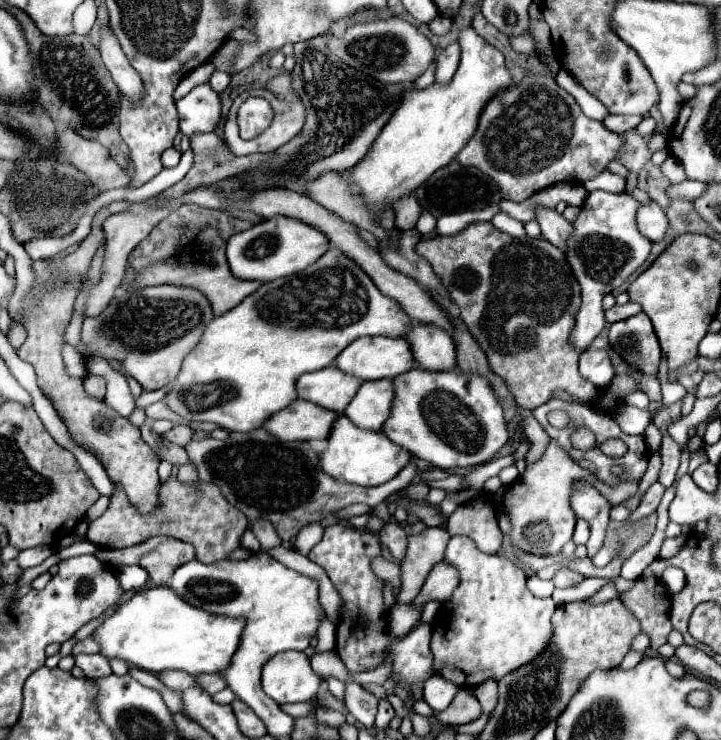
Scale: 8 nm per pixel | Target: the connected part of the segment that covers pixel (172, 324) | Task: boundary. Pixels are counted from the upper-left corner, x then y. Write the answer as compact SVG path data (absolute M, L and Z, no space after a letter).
M161 285L139 291L117 291L99 317L83 321L81 341L85 347L81 357L119 361L125 375L133 377L145 391L163 389L177 377L181 361L197 345L209 317L213 317L209 301L199 291L187 287Z

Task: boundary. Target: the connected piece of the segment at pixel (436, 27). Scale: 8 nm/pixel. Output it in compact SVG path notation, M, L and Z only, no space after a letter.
M437 15L429 25L431 25L431 31L433 31L433 33L443 35L443 33L449 31L449 27L451 27L451 19L449 19L449 17L439 17L439 15Z

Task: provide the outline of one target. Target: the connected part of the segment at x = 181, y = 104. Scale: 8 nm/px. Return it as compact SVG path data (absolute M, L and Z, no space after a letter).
M197 85L177 101L177 113L183 135L191 137L195 131L213 131L221 119L219 93L209 85Z

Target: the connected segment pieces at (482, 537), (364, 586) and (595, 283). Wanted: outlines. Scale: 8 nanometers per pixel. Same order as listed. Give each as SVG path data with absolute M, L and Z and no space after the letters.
M483 493L483 497L475 499L473 503L457 507L457 511L453 511L453 515L447 517L445 529L451 535L471 537L477 543L479 551L493 555L501 549L503 533L497 523L497 509L485 497L489 495Z
M331 525L325 527L325 535L323 539L313 547L313 551L309 551L309 559L315 561L317 565L321 565L331 583L335 585L337 593L343 599L343 607L341 607L341 617L337 623L337 645L335 651L341 657L341 661L345 663L345 667L351 673L357 671L371 671L375 667L379 667L381 663L391 663L391 681L395 687L405 689L405 685L409 689L413 689L417 683L425 683L431 675L433 675L433 653L429 649L431 643L431 625L421 623L415 629L411 629L409 633L405 633L403 637L391 637L389 629L387 629L387 611L385 611L385 601L383 601L383 581L373 573L371 569L371 561L375 557L381 555L381 545L379 539L373 531L367 529L355 529L351 525Z
M593 191L583 203L581 215L573 225L575 231L569 239L567 261L581 285L583 305L579 309L579 315L575 317L575 327L569 335L569 345L579 353L585 353L593 343L593 339L605 327L603 305L601 305L603 297L621 287L627 281L627 277L647 261L651 253L653 243L637 229L639 207L641 207L639 201L627 193L609 195L605 191Z

